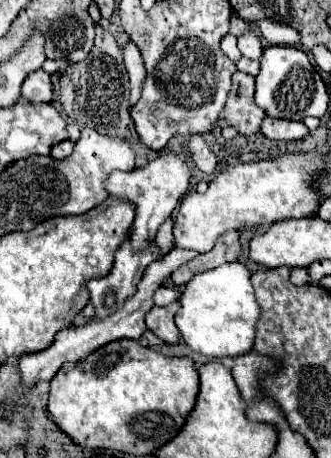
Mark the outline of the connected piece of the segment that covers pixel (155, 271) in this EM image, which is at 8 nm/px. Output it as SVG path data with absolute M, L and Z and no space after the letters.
M176 247L172 249L168 255L164 255L162 259L156 259L152 261L146 271L144 271L144 277L138 285L138 291L132 299L128 299L128 303L124 303L124 307L116 313L116 315L110 315L102 321L98 319L90 319L88 323L80 325L80 327L70 327L70 329L62 329L60 333L56 333L56 339L50 347L42 349L42 351L36 351L36 353L28 353L28 355L22 355L20 357L20 375L22 375L22 383L24 385L38 385L38 383L44 383L44 381L50 381L56 371L68 363L68 361L80 361L80 359L86 359L90 353L98 351L100 347L104 347L106 343L110 341L116 341L116 339L140 339L142 333L146 331L146 325L144 325L144 317L148 315L148 311L154 307L152 303L152 295L154 291L164 283L164 279L168 279L178 267L186 265L188 261L192 261L194 257L198 255L198 251L190 251L190 249L182 249L182 247Z

